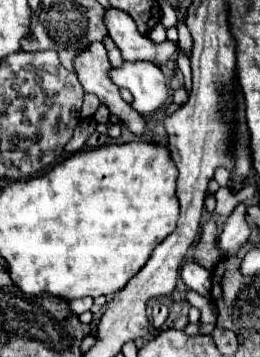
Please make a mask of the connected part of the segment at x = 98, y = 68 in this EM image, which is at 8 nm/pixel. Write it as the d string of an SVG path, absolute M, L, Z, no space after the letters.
M94 42L86 54L80 54L74 60L76 74L80 78L80 84L86 92L92 92L100 98L100 102L122 120L122 124L136 136L142 136L146 132L146 120L128 104L122 96L118 86L110 80L112 64L108 60L108 52L102 42Z

